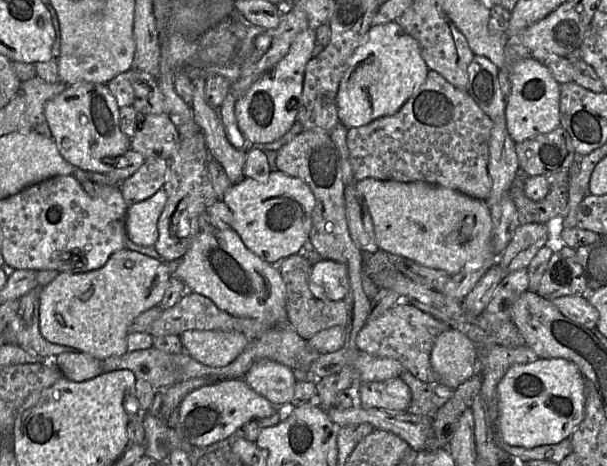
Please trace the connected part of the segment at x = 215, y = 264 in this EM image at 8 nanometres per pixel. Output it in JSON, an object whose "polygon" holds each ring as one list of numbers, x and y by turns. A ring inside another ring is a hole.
{"polygon":[[234,230,201,231,180,259,172,274,183,282,187,291,211,299,219,309,232,316,255,319,269,328,287,322,287,293,278,266,251,252]]}

